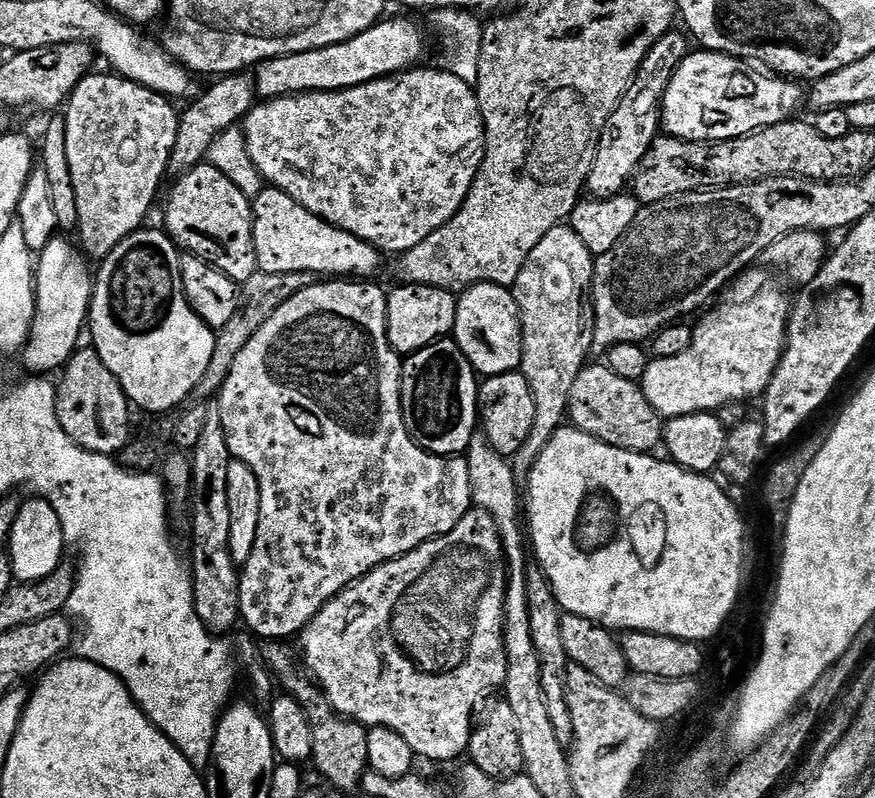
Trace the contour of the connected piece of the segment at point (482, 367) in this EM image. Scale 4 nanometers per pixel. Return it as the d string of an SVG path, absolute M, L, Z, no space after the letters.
M487 283L475 284L459 293L454 339L481 377L517 371L522 358L522 325L515 295L507 287Z

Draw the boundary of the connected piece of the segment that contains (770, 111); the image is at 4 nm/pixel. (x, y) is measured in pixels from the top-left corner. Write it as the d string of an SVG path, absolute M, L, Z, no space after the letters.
M707 50L689 51L687 58L674 70L670 82L664 87L664 98L660 102L658 117L663 131L679 140L733 140L739 136L749 136L762 128L780 124L784 120L793 119L797 115L796 107L802 104L801 85L791 79L777 78L764 70L756 70L751 76L749 65L743 60L727 56L725 52Z

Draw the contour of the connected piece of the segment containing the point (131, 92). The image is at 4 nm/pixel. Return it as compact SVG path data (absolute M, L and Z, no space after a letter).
M89 74L85 76L82 82L78 82L78 86L72 91L72 95L66 101L68 112L65 111L63 117L66 122L66 158L70 158L70 178L74 178L74 195L78 198L78 222L75 226L75 231L77 233L80 232L78 244L85 257L99 262L108 257L110 250L114 250L114 246L118 246L118 242L122 242L122 238L140 231L142 225L147 221L144 219L147 218L148 211L151 210L152 203L156 200L156 191L159 190L160 183L163 182L164 176L166 177L168 172L170 154L174 150L174 142L178 138L180 112L178 108L172 105L175 103L169 97L159 96L157 92L151 92L146 86L135 84L132 80L126 80L119 74L96 75Z

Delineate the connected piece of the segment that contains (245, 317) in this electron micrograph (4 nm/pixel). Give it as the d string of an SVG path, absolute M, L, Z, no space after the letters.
M258 270L251 275L247 282L239 287L237 293L239 302L233 317L226 322L226 326L216 332L213 357L210 358L206 374L202 376L202 381L198 382L198 386L192 391L191 397L198 402L205 402L215 397L221 386L225 384L225 380L233 368L234 359L241 353L249 339L272 316L274 310L287 302L294 294L317 282L318 277L315 272L261 272Z

